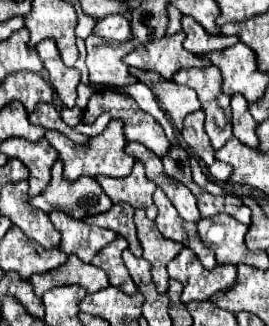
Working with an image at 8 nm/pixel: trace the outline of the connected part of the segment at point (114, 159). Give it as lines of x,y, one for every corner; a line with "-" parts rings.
112,119
108,123
108,127
92,137
88,143
84,145
78,145
74,141
70,141
66,135
62,135
60,131
48,131
46,133
46,141
58,151
58,157
60,161
64,163
64,179
68,181
74,181
78,177
96,177
96,175
108,175
108,177
126,177
130,171
132,171
132,165
136,159
132,159
126,151
124,151
124,145
126,145
126,137
122,133
122,121
120,119

